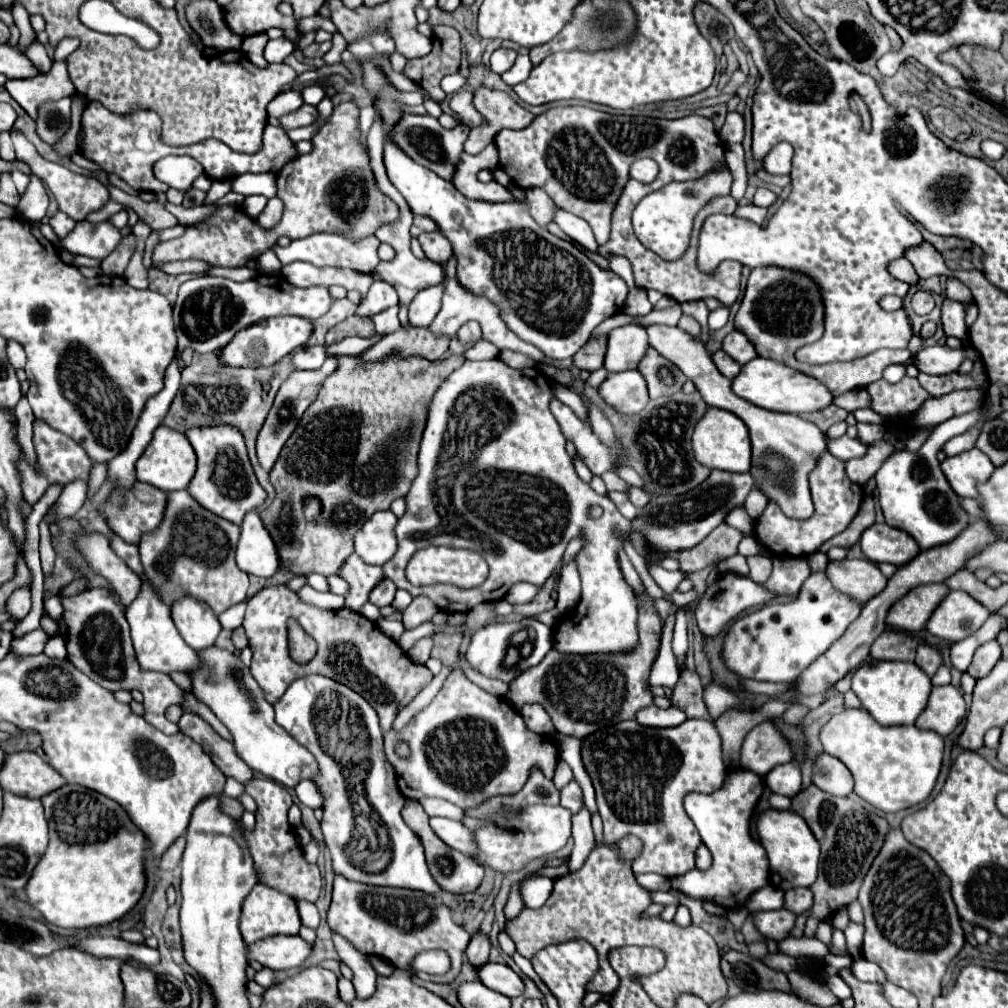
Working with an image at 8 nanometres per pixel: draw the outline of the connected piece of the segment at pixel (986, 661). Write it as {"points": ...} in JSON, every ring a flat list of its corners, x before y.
{"points":[[996,640,978,646,978,650,976,650,974,658,972,658,972,664,968,668,968,674,974,676,974,678,988,676,990,670,994,668,994,662,1000,660,1000,654,1002,654,1002,648,1000,648,1000,644]]}

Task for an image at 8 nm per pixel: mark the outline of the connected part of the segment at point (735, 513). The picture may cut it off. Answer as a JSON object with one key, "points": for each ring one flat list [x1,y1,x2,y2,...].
{"points":[[736,508,736,510,732,510,732,512,726,516,726,524,734,526,736,530,746,532,746,534,750,534,752,528,754,528,754,520,746,514,744,508]]}

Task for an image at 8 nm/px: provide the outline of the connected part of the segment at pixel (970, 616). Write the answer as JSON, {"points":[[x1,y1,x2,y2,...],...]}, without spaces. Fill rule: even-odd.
{"points":[[952,590,950,596,930,616,926,630,938,638,960,642,974,634,990,616,990,612,972,596,960,590]]}

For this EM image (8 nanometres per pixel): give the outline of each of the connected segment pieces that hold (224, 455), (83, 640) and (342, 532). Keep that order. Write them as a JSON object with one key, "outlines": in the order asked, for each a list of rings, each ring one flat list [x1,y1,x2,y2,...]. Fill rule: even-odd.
{"outlines":[[[230,424,194,426,186,430,186,436,198,456,198,470,188,486,188,492,216,516,226,518,228,522,234,522,234,524,242,524,244,514,262,506,268,496,254,476,254,470,246,452,246,444,244,444,244,436,240,434,236,426,230,426]],[[88,588,78,596,60,596,60,602,64,606,66,648,72,664,76,664,76,668,80,668,84,674,96,680,96,684,104,686,110,692,140,690,146,700,144,718,164,734,178,734,178,726,164,718,164,710,170,704,182,706,184,690,176,686,168,674,140,668,132,640,130,640,124,608,120,602,116,602,110,588]],[[398,354,388,356,388,360,380,364,366,362,354,366,356,356,336,356,336,360,340,366,324,380,320,394,300,418,270,472,276,498,260,514,264,526,280,548,282,566,288,566,292,572,302,576,308,576,310,572,320,572,322,576,338,574,340,564,344,564,344,560,354,552,352,538,356,530,374,512,388,510,392,500,408,494,414,478,418,476,416,460,428,420,430,400,440,384,456,368,460,368,462,362,466,362,464,354,452,354,444,362,430,362,422,356,400,358],[312,498,318,498,322,504,322,512,316,522,308,522,304,518,304,508]]]}

